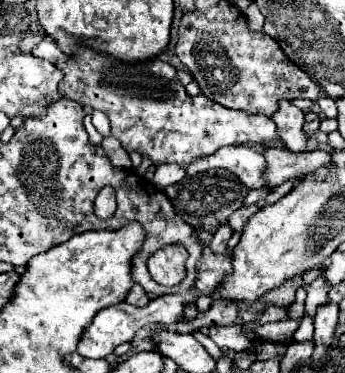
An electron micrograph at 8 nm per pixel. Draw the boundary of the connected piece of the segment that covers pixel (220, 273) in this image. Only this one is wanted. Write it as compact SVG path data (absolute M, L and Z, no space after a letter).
M197 230L197 238L199 242L203 244L203 256L201 260L197 262L197 278L195 278L195 288L203 294L213 294L215 286L217 286L217 280L223 278L225 274L229 274L231 270L231 260L229 260L229 254L213 254L209 250L209 244L211 244L211 234L209 232L201 232Z

